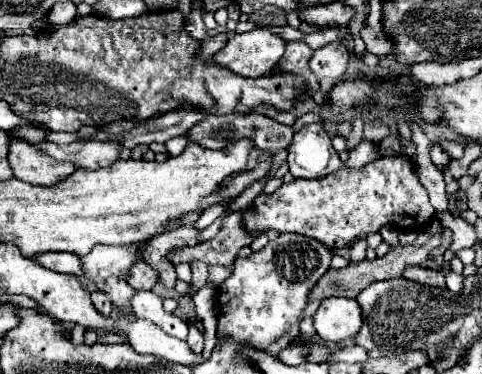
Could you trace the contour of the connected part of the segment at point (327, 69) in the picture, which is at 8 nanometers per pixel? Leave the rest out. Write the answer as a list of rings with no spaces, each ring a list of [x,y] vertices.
[[[331,42],[321,48],[317,48],[311,56],[311,72],[321,82],[339,82],[347,70],[349,62],[349,50],[343,42]]]

